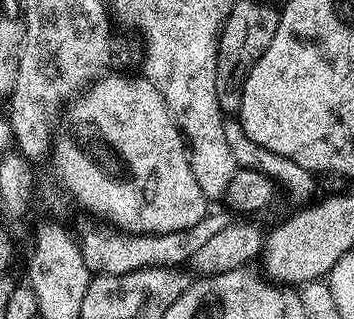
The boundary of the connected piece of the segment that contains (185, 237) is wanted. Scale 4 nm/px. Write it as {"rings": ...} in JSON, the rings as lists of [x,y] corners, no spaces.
{"rings":[[[209,212],[206,213],[203,220],[199,220],[199,224],[186,230],[176,230],[170,234],[133,234],[128,230],[120,230],[113,224],[93,226],[90,230],[79,234],[83,264],[87,264],[90,275],[126,274],[151,266],[182,267],[196,259],[199,248],[203,248],[203,244],[207,244],[207,240],[211,240],[211,236],[215,236],[215,232],[223,229],[226,221],[226,215]]]}

